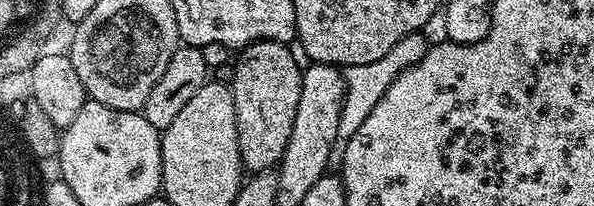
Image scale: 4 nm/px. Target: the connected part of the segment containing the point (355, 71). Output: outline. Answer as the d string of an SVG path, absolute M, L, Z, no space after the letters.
M421 32L409 34L403 40L398 41L377 61L370 61L367 65L350 66L343 68L346 83L346 95L342 103L341 119L337 125L337 135L332 143L332 152L328 153L327 170L332 173L341 172L344 152L348 149L348 142L356 130L360 129L362 122L372 113L381 97L387 92L388 86L399 76L400 72L406 71L412 65L422 60L429 51L430 44Z

